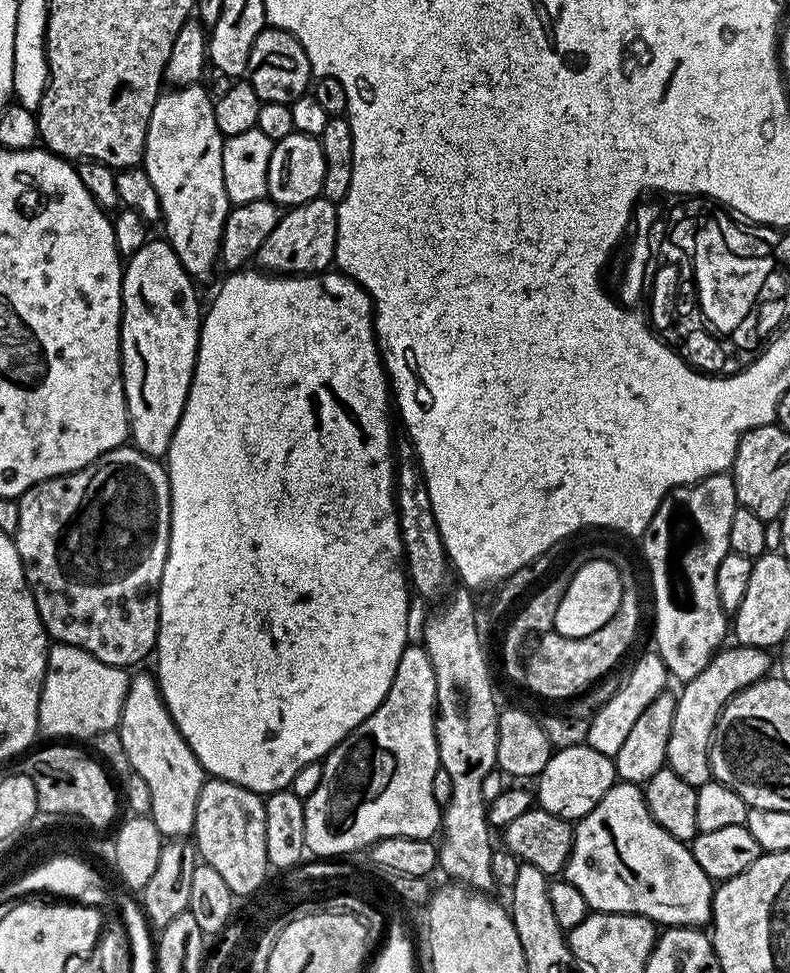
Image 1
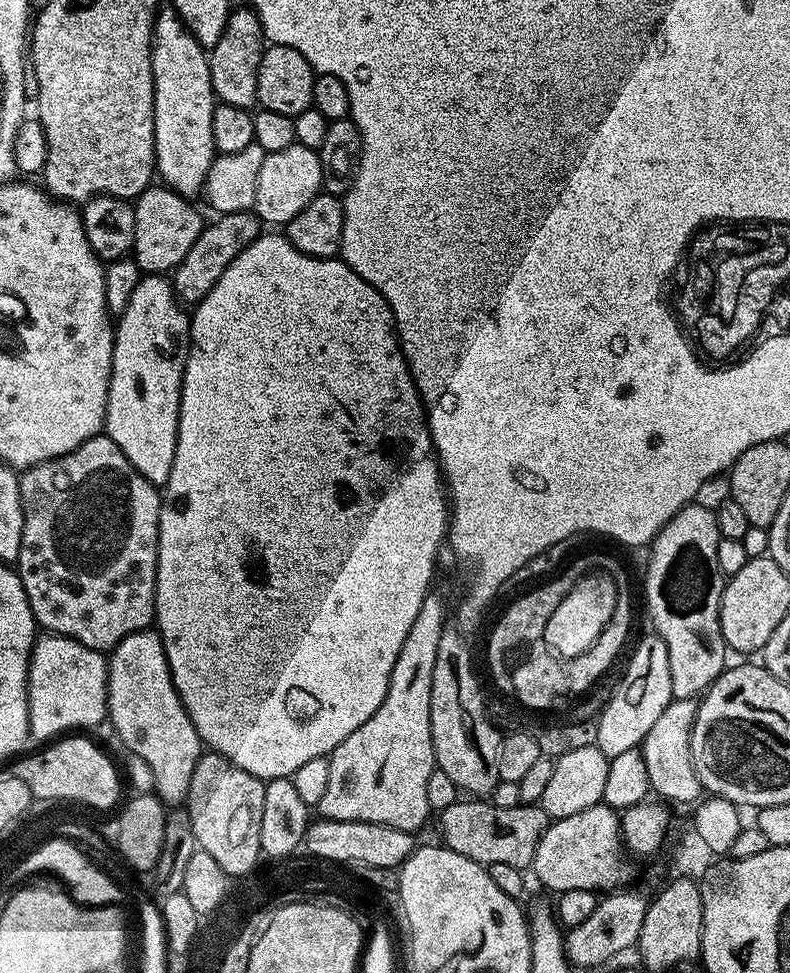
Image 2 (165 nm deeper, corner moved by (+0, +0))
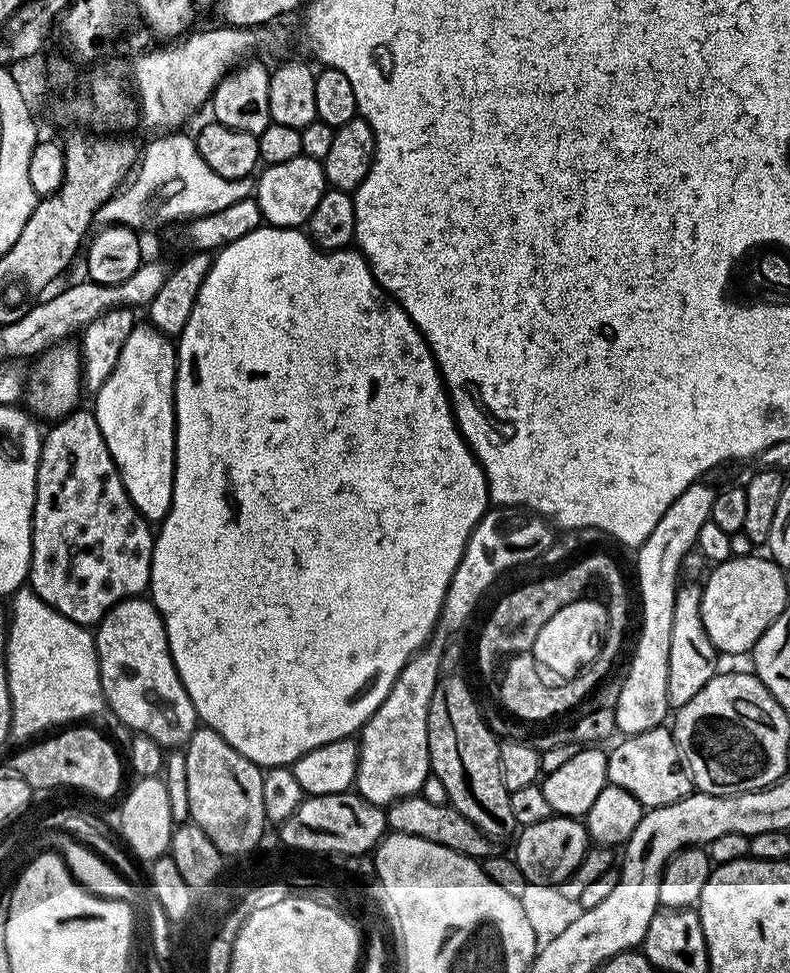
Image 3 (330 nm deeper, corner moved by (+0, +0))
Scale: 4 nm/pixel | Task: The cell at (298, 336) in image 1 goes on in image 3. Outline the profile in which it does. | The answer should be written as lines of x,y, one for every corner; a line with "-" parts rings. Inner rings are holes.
261,226
261,227
258,227
258,228
255,228
255,229
254,229
254,231
252,231
252,232
251,232
251,233
250,233
250,234
246,234
246,235
245,235
245,236
243,236
243,237
242,237
242,238
238,238
238,242
230,242
230,243
229,243
229,244
228,244
228,245
227,245
227,246
225,246
225,248
222,248
222,249
219,249
219,251
217,251
217,252
216,252
216,253
215,253
215,256
214,256
214,259
213,259
213,262
212,262
212,265
211,265
211,266
210,266
210,270
209,270
209,271
208,271
208,273
207,273
207,274
206,274
206,278
205,278
205,279
204,279
204,281
203,281
203,282
202,282
202,286
201,286
201,287
200,287
200,289
199,289
199,290
198,290
198,294
197,294
197,295
196,295
196,301
195,301
195,302
194,302
194,310
193,310
193,311
192,311
192,313
191,313
191,314
190,314
190,322
186,322
186,330
182,330
182,334
181,334
181,335
180,335
180,336
179,336
179,337
178,337
178,347
177,347
177,349
176,349
176,477
175,477
175,478
174,478
174,494
173,494
173,495
172,495
172,505
171,505
171,506
170,506
170,510
169,510
169,511
168,511
168,513
167,513
167,514
166,514
166,518
165,518
165,519
164,519
164,520
161,520
161,521
159,521
159,524
158,524
158,531
157,531
157,532
156,532
156,533
155,533
155,536
154,536
154,543
153,543
153,545
152,545
152,582
151,582
151,585
150,585
150,599
151,599
151,601
152,601
152,603
153,603
153,604
155,604
155,606
156,606
156,609
157,609
157,610
158,610
158,611
159,611
159,612
160,612
160,616
161,616
161,617
162,617
162,619
164,619
164,625
165,625
165,626
166,626
166,634
167,634
167,635
168,635
168,645
169,645
169,646
170,646
170,654
171,654
171,655
172,655
172,661
173,661
173,662
174,662
174,666
175,666
175,667
176,667
176,669
177,669
177,670
178,670
178,678
182,678
182,686
186,686
186,694
190,694
190,702
191,702
191,703
192,703
192,705
193,705
193,706
194,706
194,710
195,710
195,711
196,711
196,719
197,719
197,721
199,721
199,723
200,723
200,724
201,724
201,725
203,725
203,727
206,727
206,728
209,728
209,729
210,729
210,730
214,730
214,731
215,731
215,732
217,732
217,733
218,733
218,734
222,734
222,738
226,738
226,742
230,742
230,746
234,746
234,750
238,750
238,754
242,754
242,755
243,755
243,756
245,756
245,757
246,757
246,758
250,758
250,762
254,762
254,763
255,763
255,764
258,764
258,765
260,765
260,767
261,767
261,769
264,769
264,770
267,770
267,769
270,769
270,768
283,768
283,767
285,767
285,766
291,766
291,765
293,765
293,764
295,764
295,762
296,762
296,760
297,760
297,759
298,759
298,758
302,758
302,757
303,757
303,756
305,756
305,755
306,755
306,754
310,754
310,750
318,750
318,746
326,746
326,745
327,745
327,744
329,744
329,743
330,743
330,742
338,742
338,741
339,741
339,740
347,740
347,739
349,739
349,738
352,738
352,737
355,737
355,736
356,736
356,735
357,735
357,733
359,733
359,731
360,731
360,729
361,729
361,728
363,728
363,726
364,726
364,724
365,724
365,722
366,722
366,721
368,721
368,719
369,719
369,718
370,718
370,717
371,717
371,716
372,716
372,715
374,715
374,714
375,714
375,713
376,713
376,711
377,711
377,710
378,710
378,706
382,706
382,702
383,702
383,701
384,701
384,700
385,700
385,699
386,699
386,697
388,697
388,695
389,695
389,694
390,694
390,690
391,690
391,689
392,689
392,687
393,687
393,686
394,686
394,682
395,682
395,681
396,681
396,679
397,679
397,678
398,678
398,674
399,674
399,673
400,673
400,672
401,672
401,670
403,670
403,669
404,669
404,667
405,667
405,666
406,666
406,662
407,662
407,661
408,661
408,660
409,660
409,659
410,659
410,657
411,657
411,656
413,656
413,655
414,655
414,654
415,654
415,652
419,652
419,651
420,651
420,649
421,649
421,648
423,648
423,647
424,647
424,645
425,645
425,644
427,644
427,643
428,643
428,641
429,641
429,639
430,639
430,637
431,637
431,636
432,636
432,635
433,635
433,632
434,632
434,629
435,629
435,627
436,627
436,620
437,620
437,618
439,618
439,617
440,617
440,611
441,611
441,610
442,610
442,602
443,602
443,601
444,601
444,595
445,595
445,594
446,594
446,590
447,590
447,589
448,589
448,587
449,587
449,586
450,586
450,578
454,578
454,570
458,570
458,562
459,562
459,561
460,561
460,559
461,559
461,558
462,558
462,554
463,554
463,553
464,553
464,551
465,551
465,550
466,550
466,542
467,542
467,541
468,541
468,539
469,539
469,538
470,538
470,534
471,534
471,533
472,533
472,532
473,532
473,530
475,530
475,528
476,528
476,525
477,525
477,524
479,524
479,523
480,523
480,520
481,520
481,518
483,518
483,517
484,517
484,513
485,513
485,512
487,512
487,511
488,511
488,509
489,509
489,507
490,507
490,501
489,501
489,499
488,499
488,479
487,479
487,478
486,478
486,474
485,474
485,473
484,473
484,471
483,471
483,470
482,470
482,466
481,466
481,465
480,465
480,464
479,464
479,462
477,462
477,461
476,461
476,456
475,456
475,455
474,455
474,453
473,453
473,452
472,452
472,450
471,450
471,448
469,448
469,446
468,446
468,443
467,443
467,442
466,442
466,441
464,441
464,435
462,435
462,433
461,433
461,432
460,432
460,428
459,428
459,426
457,426
457,425
456,425
456,416
455,416
455,414
454,414
454,413
453,413
453,412
452,412
452,402
451,402
451,400
449,400
449,399
448,399
448,389
447,389
447,388
445,388
445,386
444,386
444,379
442,379
442,377
440,377
440,367
438,367
438,366
437,366
437,364
436,364
436,360
435,360
435,359
434,359
434,357
432,357
432,351
431,351
431,350
430,350
430,346
429,346
429,345
428,345
428,343
426,343
426,342
425,342
425,341
424,341
424,335
422,335
422,333
420,333
420,332
419,332
419,330
418,330
418,329
416,329
416,327
415,327
415,326
414,326
414,322
413,322
413,321
412,321
412,319
411,319
411,318
409,318
409,316
408,316
408,315
407,315
407,314
406,314
406,310
405,310
405,309
404,309
404,308
403,308
403,307
402,307
402,306
401,306
401,305
400,305
400,302
399,302
399,301
398,301
398,300
393,300
393,299
392,299
392,297
391,297
391,296
389,296
389,295
388,295
388,293
387,293
387,292
385,292
385,291
384,291
384,287
383,287
383,286
381,286
381,284
380,284
380,283
379,283
379,282
377,282
377,281
376,281
376,279
375,279
375,278
374,278
374,274
373,274
373,273
372,273
372,272
371,272
371,271
370,271
370,270
369,270
369,269
368,269
368,262
367,262
367,260
365,260
365,258
364,258
364,254
363,254
363,252
361,252
361,251
359,251
359,250
353,250
353,249
352,249
352,248
351,248
351,247
346,247
346,248
338,248
338,249
335,249
335,250
321,250
321,249
319,249
319,248
317,248
317,247
316,247
316,245
315,245
315,244
313,244
313,243
312,243
312,241
311,241
311,239
309,239
309,237
308,237
308,236
307,236
307,235
305,235
305,233
304,233
304,232
303,232
303,231
301,231
301,229
300,229
300,228
273,228
273,227
271,227
271,226

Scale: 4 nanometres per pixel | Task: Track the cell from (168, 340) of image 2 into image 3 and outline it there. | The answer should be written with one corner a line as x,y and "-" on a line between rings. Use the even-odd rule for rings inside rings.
147,322
137,323
118,354
118,362
95,392
96,408
94,415
102,430
102,438
114,458
116,468
124,483
130,502
137,508
144,519
159,522
166,518
172,505
174,478
176,477
176,349
177,345
169,337

